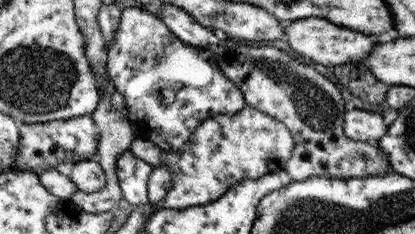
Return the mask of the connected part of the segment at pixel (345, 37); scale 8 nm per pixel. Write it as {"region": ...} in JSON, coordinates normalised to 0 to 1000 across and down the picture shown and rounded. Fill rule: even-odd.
{"region":[[[735,77],[701,90],[696,111],[684,120],[692,179],[701,218],[723,252],[745,261],[764,286],[781,278],[824,278],[846,261],[877,265],[875,248],[894,231],[899,201],[913,184],[904,154],[865,145],[855,128],[798,103],[778,77]],[[904,171],[904,179],[899,179]]]}

